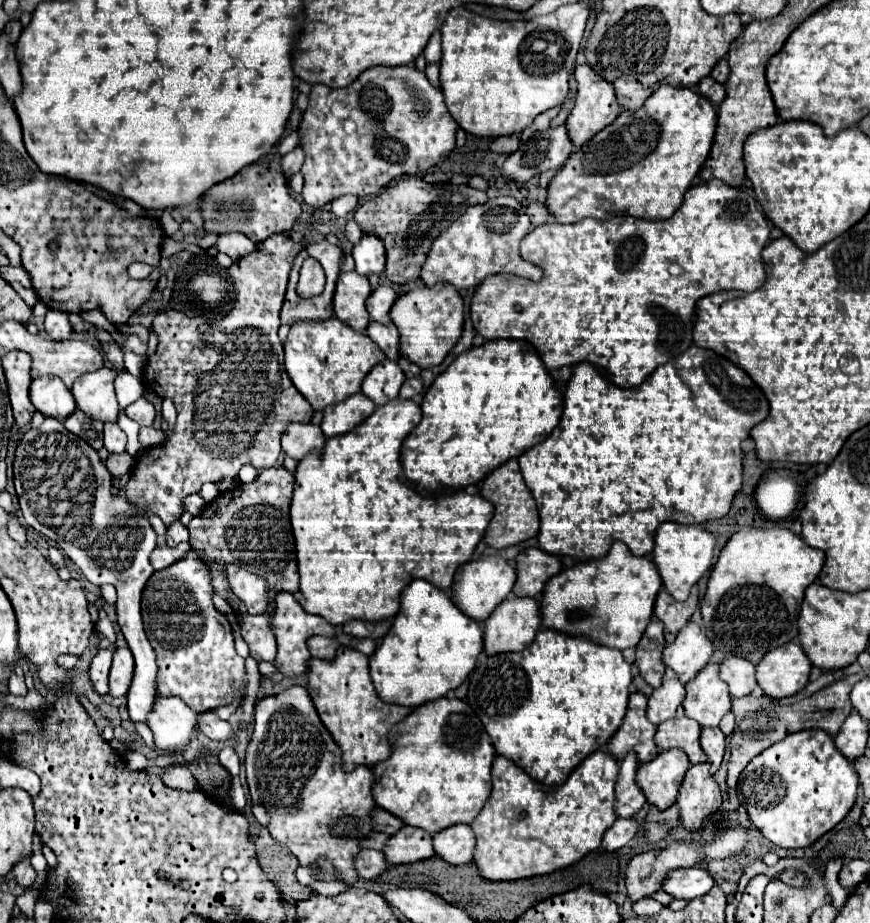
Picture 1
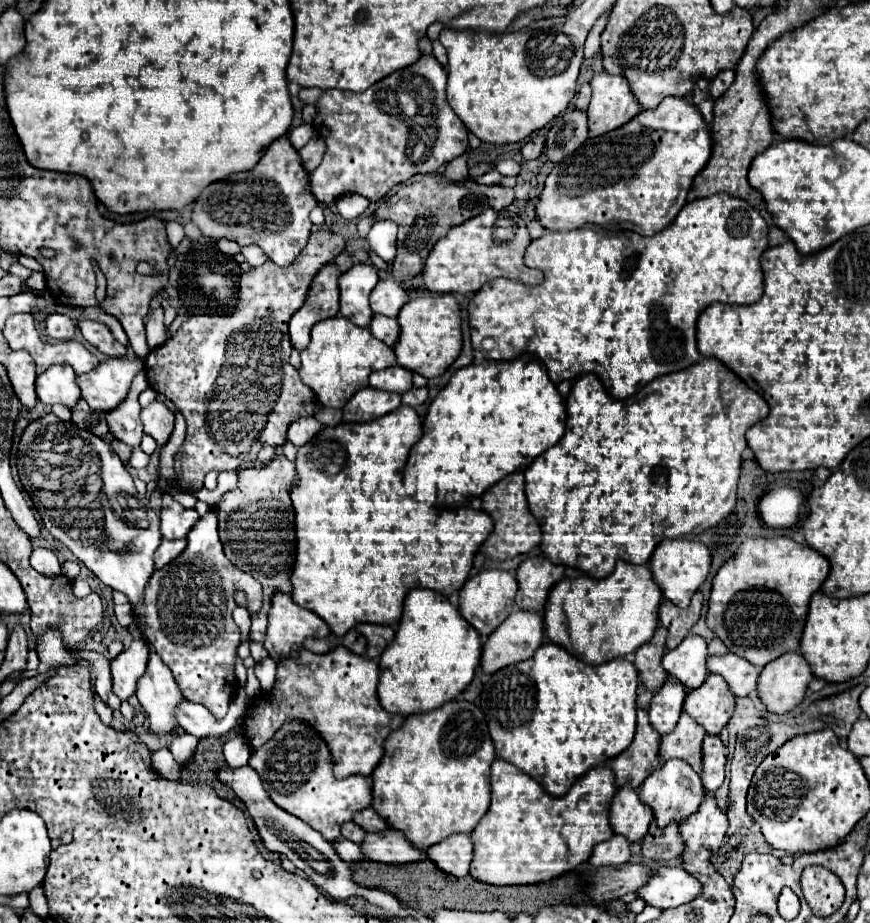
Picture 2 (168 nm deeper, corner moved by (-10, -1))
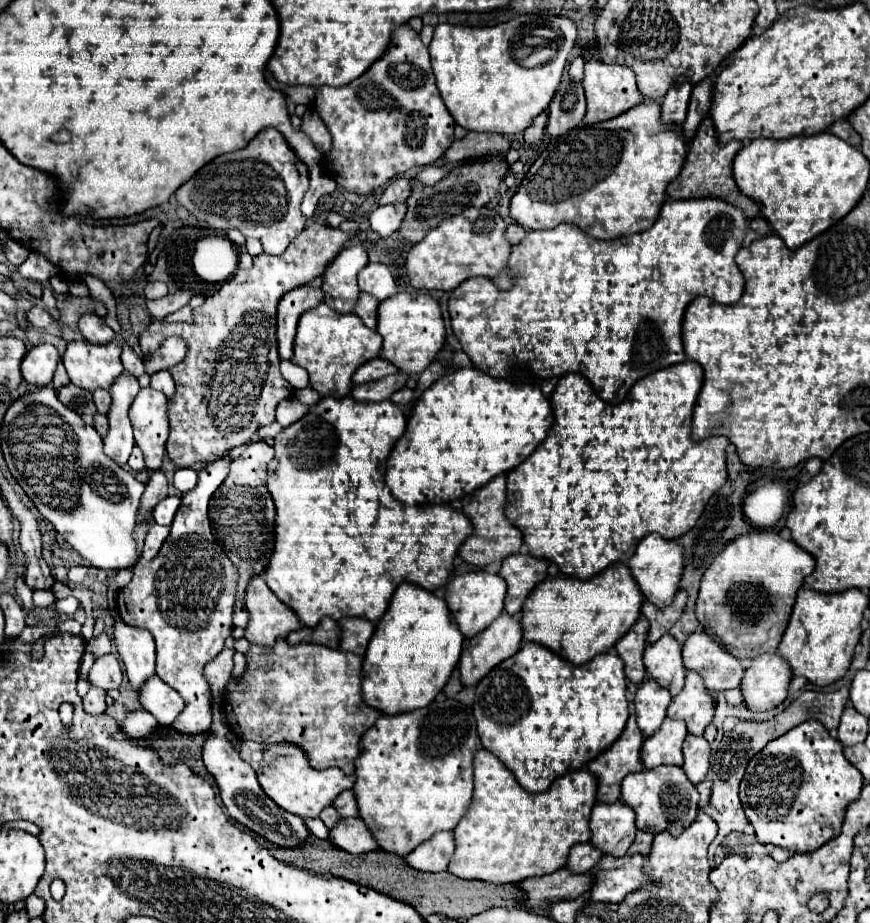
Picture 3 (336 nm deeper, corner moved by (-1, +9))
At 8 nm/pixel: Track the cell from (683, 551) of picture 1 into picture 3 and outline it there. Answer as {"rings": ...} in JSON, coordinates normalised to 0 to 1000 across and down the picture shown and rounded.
{"rings":[[[744,579],[728,600],[728,605],[721,609],[725,615],[725,622],[730,624],[734,637],[739,639],[739,646],[751,652],[753,657],[762,659],[769,657],[778,644],[780,628],[785,624],[785,592],[776,585],[764,585],[757,579]]]}

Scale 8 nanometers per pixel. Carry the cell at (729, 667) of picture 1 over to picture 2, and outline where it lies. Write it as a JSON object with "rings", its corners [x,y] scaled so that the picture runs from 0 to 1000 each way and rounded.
{"rings":[[[841,706],[830,711],[814,711],[811,724],[816,730],[828,730],[837,739],[837,745],[844,754],[860,754],[869,748],[874,726]]]}

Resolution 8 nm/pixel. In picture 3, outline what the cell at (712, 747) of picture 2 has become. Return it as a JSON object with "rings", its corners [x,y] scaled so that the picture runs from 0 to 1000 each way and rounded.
{"rings":[[[790,795],[787,806],[785,806],[785,817],[787,817],[787,836],[790,843],[797,849],[803,849],[810,845],[815,836],[815,821],[817,821],[817,808],[808,797],[797,797]]]}

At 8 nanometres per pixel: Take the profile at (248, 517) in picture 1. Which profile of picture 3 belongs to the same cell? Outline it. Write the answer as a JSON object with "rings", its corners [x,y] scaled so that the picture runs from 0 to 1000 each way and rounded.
{"rings":[[[293,479],[284,481],[272,496],[266,498],[263,514],[256,520],[256,524],[247,531],[243,544],[240,544],[240,563],[245,572],[245,581],[261,600],[261,605],[272,613],[275,618],[275,637],[272,637],[272,650],[275,657],[270,657],[268,663],[268,676],[272,680],[284,680],[286,665],[279,657],[282,637],[289,631],[291,624],[298,624],[305,620],[314,592],[316,592],[316,544],[311,535],[307,533],[307,507],[314,498],[314,483],[307,479]]]}

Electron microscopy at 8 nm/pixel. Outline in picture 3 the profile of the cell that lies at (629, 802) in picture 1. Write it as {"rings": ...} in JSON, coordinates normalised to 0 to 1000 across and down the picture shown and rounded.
{"rings":[[[714,867],[705,871],[686,869],[679,880],[679,914],[693,925],[714,927],[730,910],[730,880]]]}

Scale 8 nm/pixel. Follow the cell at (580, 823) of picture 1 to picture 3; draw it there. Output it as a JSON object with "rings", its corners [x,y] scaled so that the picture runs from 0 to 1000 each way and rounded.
{"rings":[[[553,810],[546,817],[546,858],[539,880],[528,888],[523,901],[523,925],[516,936],[516,945],[534,953],[557,953],[567,958],[601,956],[613,949],[633,947],[652,936],[654,923],[661,914],[677,912],[679,897],[677,884],[686,869],[686,843],[677,834],[661,834],[640,843],[631,856],[610,860],[597,852],[594,843],[580,828]]]}

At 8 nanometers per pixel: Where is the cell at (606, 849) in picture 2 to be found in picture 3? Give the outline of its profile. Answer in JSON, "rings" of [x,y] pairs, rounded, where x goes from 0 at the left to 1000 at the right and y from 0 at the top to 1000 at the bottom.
{"rings":[[[679,912],[661,914],[659,921],[656,921],[656,925],[654,925],[652,940],[656,940],[656,945],[675,945],[675,943],[679,943],[691,930],[693,930],[693,923],[691,923],[689,919],[684,919]]]}

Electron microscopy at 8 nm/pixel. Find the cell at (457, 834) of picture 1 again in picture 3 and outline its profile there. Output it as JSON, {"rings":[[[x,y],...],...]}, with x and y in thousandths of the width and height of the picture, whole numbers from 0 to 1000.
{"rings":[[[502,901],[486,914],[482,914],[472,925],[466,927],[477,943],[484,945],[511,945],[523,923],[521,901]]]}

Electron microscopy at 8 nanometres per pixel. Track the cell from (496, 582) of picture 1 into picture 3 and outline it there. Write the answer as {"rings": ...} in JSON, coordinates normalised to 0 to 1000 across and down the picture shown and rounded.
{"rings":[[[546,618],[546,620],[537,620],[530,622],[525,626],[521,626],[514,633],[514,644],[511,644],[511,652],[521,665],[521,670],[528,676],[528,683],[532,685],[532,689],[541,691],[546,687],[551,687],[555,680],[560,680],[578,661],[578,650],[580,650],[580,631],[574,622],[562,622],[557,618]]]}

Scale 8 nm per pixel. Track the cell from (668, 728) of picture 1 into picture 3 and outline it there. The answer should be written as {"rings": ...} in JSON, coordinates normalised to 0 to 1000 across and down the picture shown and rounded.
{"rings":[[[764,778],[760,789],[741,800],[737,810],[737,821],[741,832],[753,832],[757,828],[785,830],[785,802],[790,797],[790,784],[785,780]]]}

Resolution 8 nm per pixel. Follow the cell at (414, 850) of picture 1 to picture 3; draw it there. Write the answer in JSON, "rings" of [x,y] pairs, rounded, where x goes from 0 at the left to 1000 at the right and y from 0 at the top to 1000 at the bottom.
{"rings":[[[394,886],[390,893],[380,899],[378,908],[387,919],[401,923],[401,925],[422,925],[426,921],[433,921],[436,914],[429,908],[426,899],[420,895],[415,886]]]}

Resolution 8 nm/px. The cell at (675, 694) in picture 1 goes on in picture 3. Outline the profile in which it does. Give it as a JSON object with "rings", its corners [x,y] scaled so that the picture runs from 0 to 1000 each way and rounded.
{"rings":[[[751,735],[737,741],[737,745],[730,752],[730,776],[741,797],[748,797],[760,787],[769,761],[771,761],[769,748],[757,743]]]}

